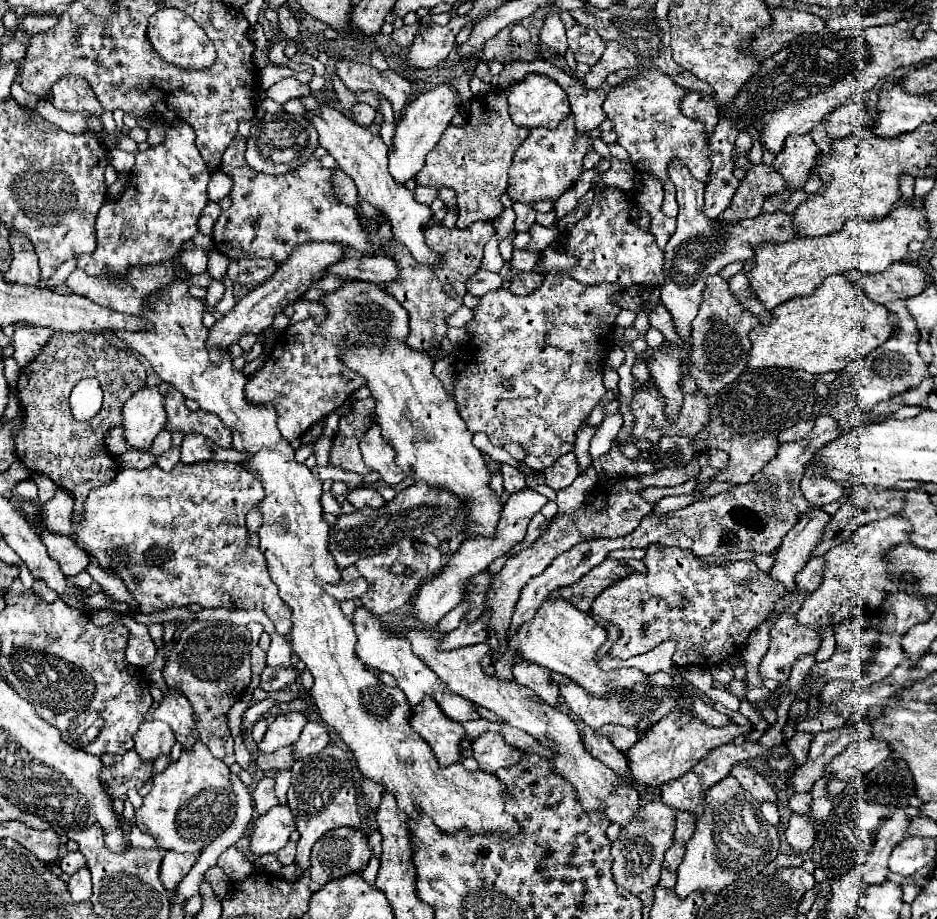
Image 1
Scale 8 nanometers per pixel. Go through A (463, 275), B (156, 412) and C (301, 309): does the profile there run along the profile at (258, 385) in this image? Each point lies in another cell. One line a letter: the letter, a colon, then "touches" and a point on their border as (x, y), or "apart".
A: touches (404, 309)
B: apart
C: touches (304, 319)

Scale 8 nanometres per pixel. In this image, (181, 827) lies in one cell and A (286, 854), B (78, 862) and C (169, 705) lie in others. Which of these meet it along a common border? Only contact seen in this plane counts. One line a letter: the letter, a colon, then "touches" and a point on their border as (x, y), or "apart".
A: apart
B: apart
C: touches (191, 744)

